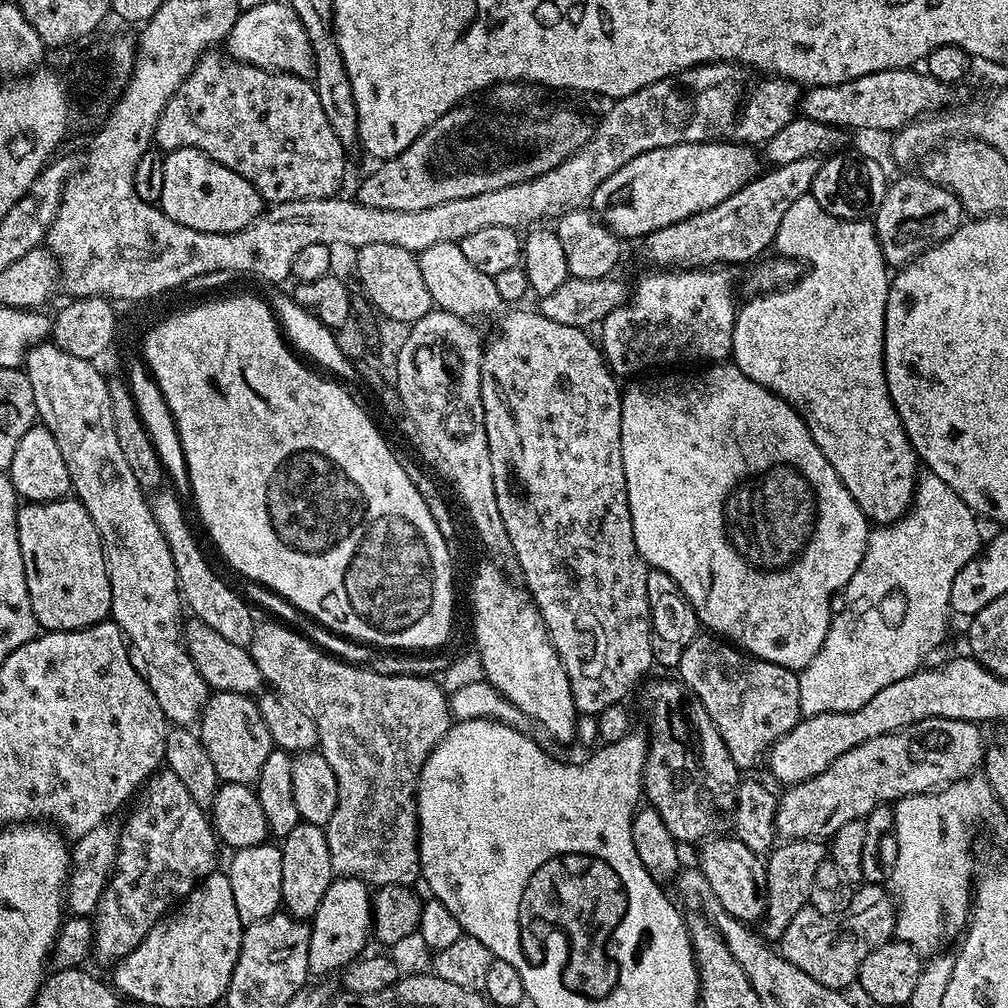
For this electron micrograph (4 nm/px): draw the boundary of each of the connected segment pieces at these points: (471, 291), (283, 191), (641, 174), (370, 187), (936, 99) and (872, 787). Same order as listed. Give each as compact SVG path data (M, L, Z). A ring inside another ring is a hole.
M438 242L418 254L422 279L430 290L433 305L442 311L452 312L465 318L475 318L479 312L496 312L502 308L498 286L494 286L490 274L482 274L462 254L459 243Z
M209 50L200 57L194 70L185 78L179 90L166 102L166 106L158 118L154 137L155 147L165 153L179 148L197 148L199 152L204 152L214 162L234 170L234 174L242 174L242 178L246 178L246 182L250 182L254 186L254 190L258 190L260 197L269 205L285 204L291 200L326 200L335 197L339 193L336 191L339 190L340 183L344 180L346 145L338 138L338 134L334 134L330 121L326 119L326 110L322 110L322 102L318 102L315 83L311 79L292 76L288 72L268 72L257 64L244 64L241 60L229 58L223 51L220 51L221 53L216 51L220 50Z
M712 140L709 144L666 146L648 150L626 162L595 190L590 201L591 211L616 236L646 238L659 228L682 222L699 212L726 202L730 194L742 190L742 186L755 180L762 171L757 149L745 143Z
M457 106L450 109L446 114L442 114L438 118L438 122L431 124L420 137L414 142L410 142L410 146L406 150L402 150L402 154L392 157L391 160L385 160L376 168L364 181L360 184L360 189L354 192L355 199L361 204L377 208L378 210L426 210L430 206L438 206L442 202L454 202L458 198L470 198L474 194L486 194L494 190L502 190L506 186L514 186L518 182L526 182L527 180L536 180L542 174L546 174L550 170L554 170L562 162L566 162L566 158L570 158L579 150L582 145L591 138L594 131L593 125L587 124L580 116L575 116L572 112L567 112L564 108L556 108L553 112L540 112L532 121L528 120L511 120L511 115L496 114L500 116L491 116L488 112L483 112L480 108L464 108L468 106Z
M891 68L854 78L850 82L809 87L803 93L802 112L807 119L835 128L869 128L872 132L895 134L913 120L947 109L953 103L952 92L953 85L938 82L927 71Z
M927 716L922 722L914 722L910 726L900 728L897 732L882 734L878 738L870 738L862 742L862 746L854 746L854 750L846 750L826 770L814 774L809 780L793 784L783 789L776 801L776 831L785 841L819 840L831 838L846 822L863 820L869 816L879 804L891 805L903 796L913 796L919 792L939 790L955 780L966 780L977 775L984 762L986 739L980 733L981 725L971 720L955 720L954 718L934 718Z

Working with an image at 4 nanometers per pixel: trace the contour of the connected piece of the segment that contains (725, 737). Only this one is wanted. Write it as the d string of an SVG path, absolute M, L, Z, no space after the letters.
M698 634L692 639L682 654L678 675L683 687L700 699L705 714L720 731L718 739L726 742L730 758L741 770L761 763L772 743L802 719L800 677L793 669L759 660L715 635Z

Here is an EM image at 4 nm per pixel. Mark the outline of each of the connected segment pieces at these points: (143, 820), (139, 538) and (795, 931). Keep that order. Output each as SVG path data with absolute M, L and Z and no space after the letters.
M153 772L131 808L128 821L120 828L116 866L94 913L94 956L109 962L130 954L173 905L189 896L201 880L218 868L218 841L209 813L190 798L186 786L178 782L178 774Z
M45 342L33 344L28 349L22 370L30 378L30 390L34 390L34 406L39 423L48 428L50 434L54 434L54 442L58 442L58 450L61 451L70 473L73 493L77 500L86 506L87 513L99 532L110 578L110 618L118 625L128 643L131 665L150 686L151 693L157 698L169 723L177 727L187 727L199 719L210 695L210 689L198 674L183 644L182 619L180 620L182 593L173 555L153 516L147 493L138 486L137 478L131 473L130 466L118 447L118 434L114 434L114 417L110 415L108 380L95 368L96 366L91 360L74 358L74 354L66 354L66 350L62 350L57 344Z
M865 883L857 887L852 893L852 907L842 916L827 916L818 914L818 910L806 907L794 914L790 926L786 926L786 934L778 941L778 951L786 958L786 962L794 962L798 970L810 974L814 982L822 982L822 986L837 990L848 990L848 987L857 983L860 967L866 954L885 942L893 939L896 930L896 906L887 887L878 884Z

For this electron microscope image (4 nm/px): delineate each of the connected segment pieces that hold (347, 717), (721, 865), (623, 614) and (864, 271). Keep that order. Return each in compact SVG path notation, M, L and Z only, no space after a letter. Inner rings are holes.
M280 622L274 624L257 623L252 630L250 641L250 651L258 670L264 675L265 681L275 691L286 694L286 698L294 698L310 718L314 718L314 726L318 726L318 738L320 743L318 751L330 762L330 770L334 770L334 778L338 778L338 806L334 806L334 814L330 822L324 828L326 842L330 846L330 862L333 873L337 877L343 878L352 876L356 880L362 880L369 886L381 888L391 884L415 885L421 879L420 875L420 855L418 854L418 814L416 813L416 783L420 780L420 771L426 762L426 758L435 750L440 739L444 737L450 727L450 700L443 687L432 680L427 680L424 676L391 676L388 672L371 672L368 668L355 668L352 664L343 664L340 660L335 660L332 656L327 656L324 652L319 652L310 641L304 636L299 636L295 632L296 628L285 626Z
M728 834L703 841L698 851L698 867L706 882L710 882L714 898L718 898L718 902L722 902L722 906L734 918L745 922L759 921L768 901L768 869L765 861L740 840Z
M508 310L508 313L500 320L500 333L497 334L496 340L487 341L486 347L483 349L481 358L481 396L482 406L485 407L485 430L486 438L489 439L491 469L493 470L494 491L497 495L498 508L502 514L502 520L506 524L506 531L510 536L510 541L513 543L514 554L517 556L517 561L520 563L519 575L524 576L523 583L526 585L527 591L530 593L530 599L535 604L536 609L542 614L544 625L548 628L548 636L552 640L552 644L556 647L556 653L560 656L561 662L564 664L566 674L570 677L570 690L574 694L574 702L576 703L577 713L592 712L598 714L605 710L608 706L615 704L623 704L628 700L627 696L636 688L636 683L643 678L648 672L648 667L653 667L654 661L652 658L652 623L648 617L648 599L646 598L646 578L649 574L649 567L645 564L640 556L638 546L634 542L634 526L630 518L630 506L628 505L628 491L626 490L626 470L622 466L622 388L618 383L617 377L614 375L611 368L608 367L608 362L605 360L601 349L598 347L597 341L592 340L587 336L588 332L584 328L576 328L573 325L562 325L561 322L551 321L546 318L539 310L533 312L516 312L520 310Z
M809 194L798 198L798 202L794 202L794 206L790 206L790 210L786 210L786 214L782 218L782 226L778 226L774 248L775 251L780 251L777 253L781 257L791 258L797 262L803 262L805 265L807 265L806 263L812 264L812 269L809 272L807 269L799 279L779 290L768 290L772 292L766 293L765 296L754 297L749 304L741 303L739 305L736 325L732 331L731 363L736 364L738 370L742 370L742 374L746 374L746 378L758 382L763 388L768 388L774 395L781 396L787 404L792 405L799 412L800 417L804 419L804 425L810 430L818 450L822 450L822 454L826 454L826 462L830 462L830 466L834 466L842 486L846 486L846 490L850 490L850 498L854 498L854 502L858 502L864 517L876 526L892 524L900 517L907 516L909 508L912 507L912 498L916 494L918 479L918 471L916 472L918 457L912 449L912 444L908 441L908 435L902 426L898 410L890 398L890 390L884 373L884 315L886 314L886 302L890 287L890 265L884 260L882 246L876 237L876 225L868 218L843 220L835 217L827 213Z

